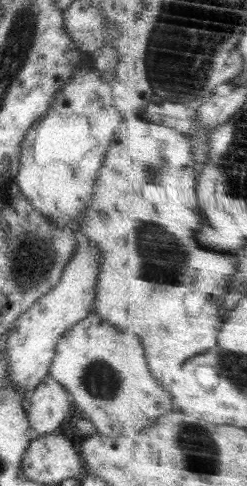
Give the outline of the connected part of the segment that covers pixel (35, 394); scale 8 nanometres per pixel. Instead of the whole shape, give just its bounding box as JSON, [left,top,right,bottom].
[22,377,71,436]

